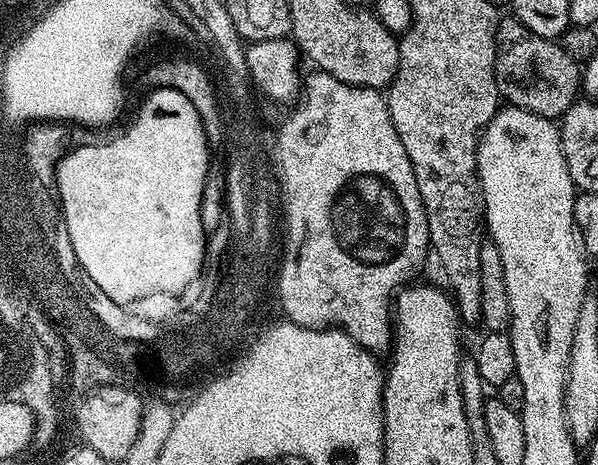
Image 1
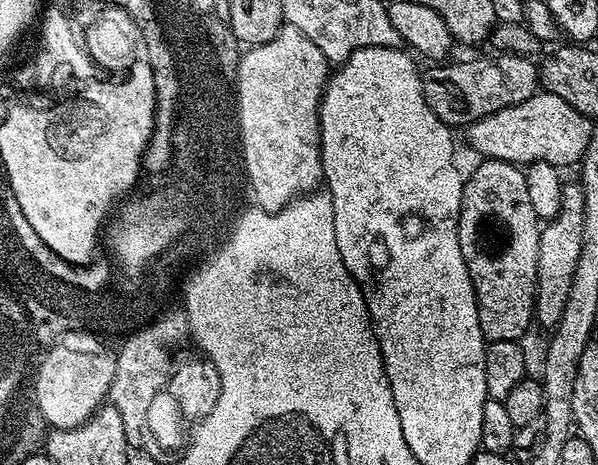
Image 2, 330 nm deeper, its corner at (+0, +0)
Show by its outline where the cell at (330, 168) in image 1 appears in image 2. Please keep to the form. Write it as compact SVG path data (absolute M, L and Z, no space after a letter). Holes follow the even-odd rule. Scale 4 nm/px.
M285 26L280 29L280 33L274 38L270 38L270 42L258 44L249 47L247 51L240 57L240 65L237 67L237 76L235 82L235 100L243 111L243 126L244 126L244 144L247 145L248 167L252 168L252 174L255 176L256 194L260 198L260 203L264 204L265 208L275 209L277 212L282 212L288 203L293 198L298 196L306 196L310 192L315 192L321 187L322 173L320 171L320 101L324 98L324 86L328 82L330 75L330 63L325 58L318 47L314 46L310 39L306 38L302 31Z

